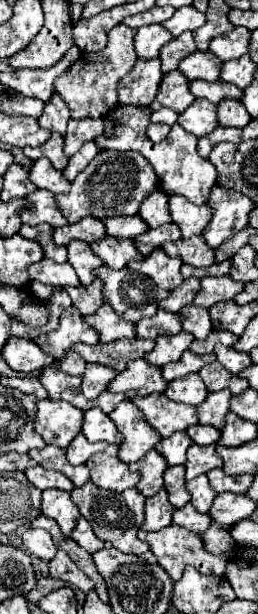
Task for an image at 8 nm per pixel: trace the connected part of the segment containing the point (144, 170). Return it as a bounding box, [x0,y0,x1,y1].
[58,151,158,223]

